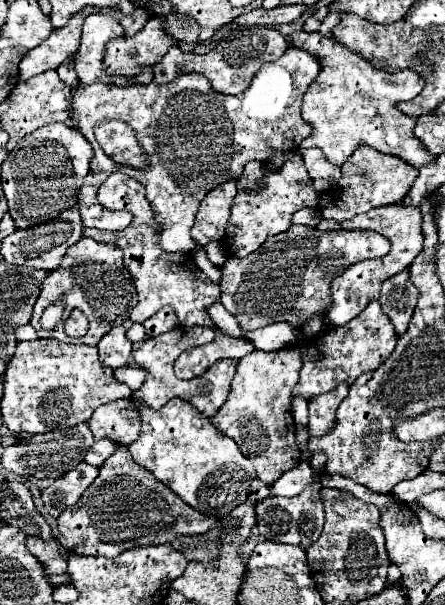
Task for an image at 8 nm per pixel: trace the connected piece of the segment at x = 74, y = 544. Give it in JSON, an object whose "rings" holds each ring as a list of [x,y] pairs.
{"rings":[[[118,447],[110,459],[106,459],[108,465],[100,467],[98,477],[94,483],[84,491],[80,501],[72,507],[66,507],[58,517],[58,531],[62,535],[62,545],[70,553],[78,555],[94,555],[94,557],[108,557],[114,559],[122,551],[142,547],[142,545],[164,545],[172,543],[180,535],[204,535],[216,525],[216,517],[208,517],[190,505],[186,505],[174,491],[168,487],[162,487],[160,481],[154,479],[150,471],[140,467],[130,455],[126,447]]]}

